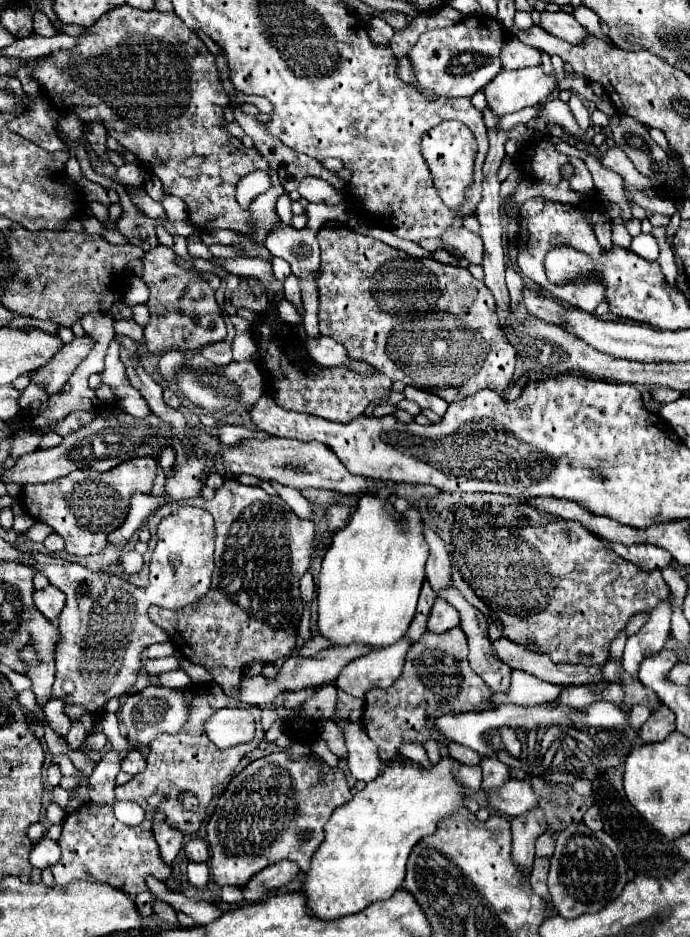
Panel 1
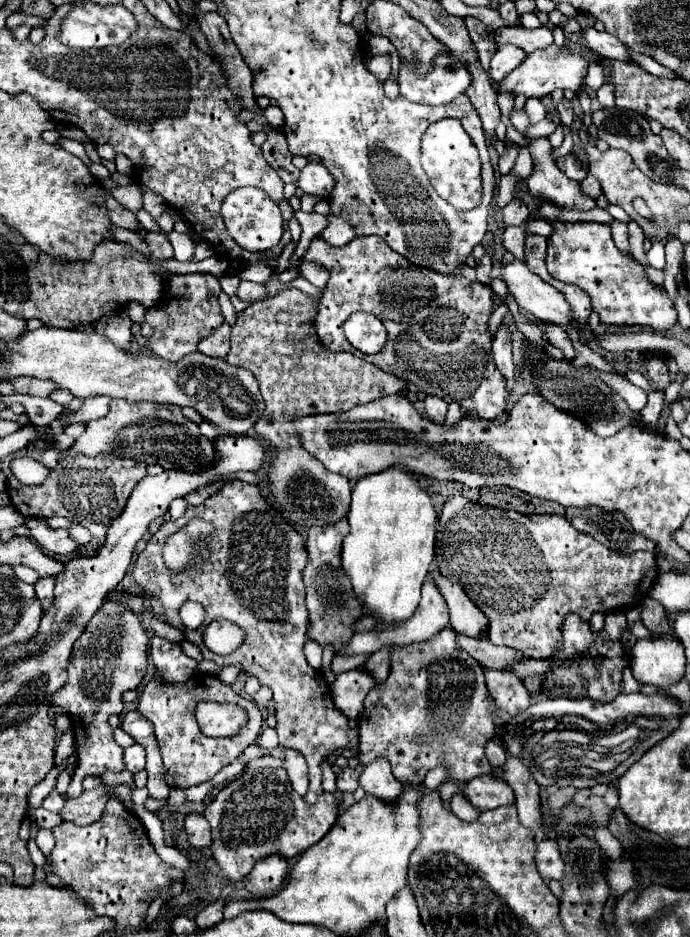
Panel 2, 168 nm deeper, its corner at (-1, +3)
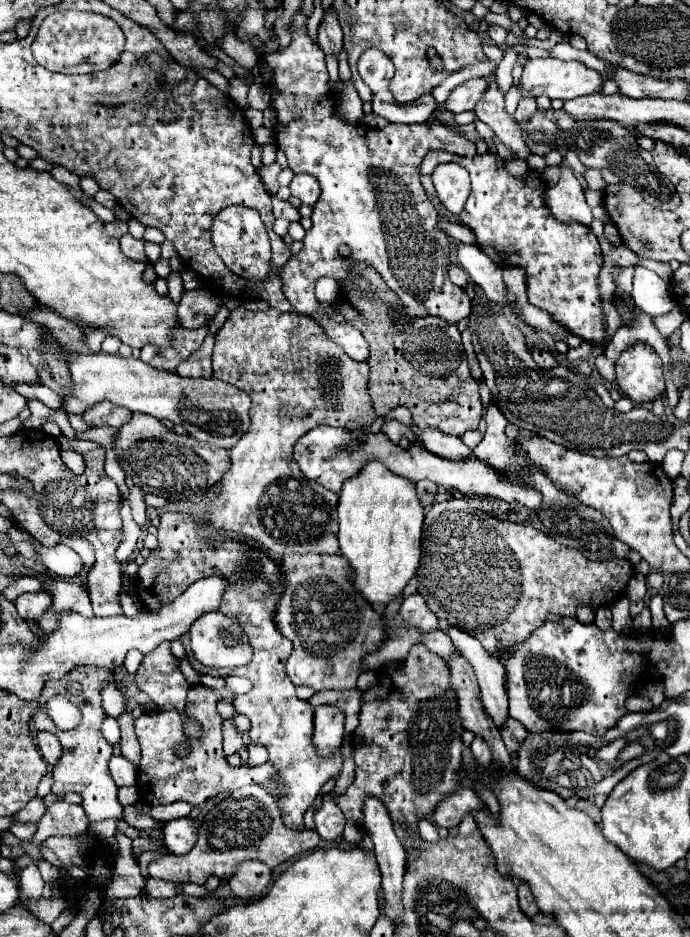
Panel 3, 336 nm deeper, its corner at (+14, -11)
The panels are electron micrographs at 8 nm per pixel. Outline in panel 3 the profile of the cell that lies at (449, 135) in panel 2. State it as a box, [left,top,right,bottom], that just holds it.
[422,150,604,342]

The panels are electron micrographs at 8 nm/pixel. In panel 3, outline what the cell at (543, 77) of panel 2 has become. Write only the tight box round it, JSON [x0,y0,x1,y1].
[522,58,602,98]

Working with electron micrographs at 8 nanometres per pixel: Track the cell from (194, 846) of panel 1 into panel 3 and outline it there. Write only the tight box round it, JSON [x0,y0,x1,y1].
[164,818,198,854]

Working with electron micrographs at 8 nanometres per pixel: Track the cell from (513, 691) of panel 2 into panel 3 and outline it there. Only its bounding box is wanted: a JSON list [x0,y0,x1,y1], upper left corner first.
[502,718,528,752]

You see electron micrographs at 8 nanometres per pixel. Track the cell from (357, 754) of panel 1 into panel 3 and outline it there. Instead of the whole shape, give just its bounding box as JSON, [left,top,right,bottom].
[364,798,406,920]

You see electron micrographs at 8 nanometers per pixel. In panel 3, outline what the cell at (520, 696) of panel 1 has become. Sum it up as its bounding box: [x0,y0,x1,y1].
[626,694,652,712]

